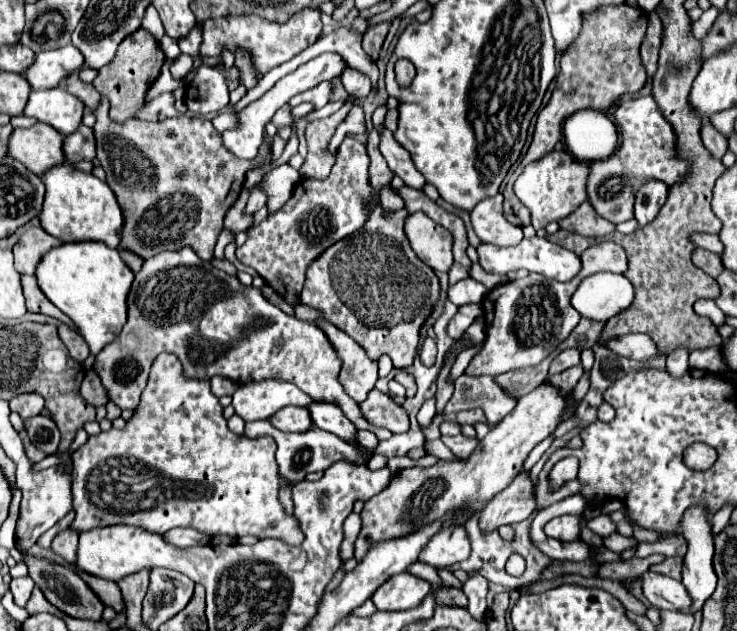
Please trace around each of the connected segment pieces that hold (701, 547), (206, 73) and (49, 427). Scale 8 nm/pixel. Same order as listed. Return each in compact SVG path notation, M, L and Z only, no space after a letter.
M694 508L694 512L686 512L686 532L682 532L682 536L690 544L684 556L682 584L686 586L692 604L680 612L694 614L704 606L704 602L714 594L716 588L716 574L712 568L714 544L710 536L710 524L702 520L702 512L698 512L698 508Z
M202 64L186 86L188 112L196 116L216 114L228 106L228 86L224 72Z
M40 414L40 416L26 420L26 432L38 450L42 450L46 454L54 454L58 450L60 432L52 418Z

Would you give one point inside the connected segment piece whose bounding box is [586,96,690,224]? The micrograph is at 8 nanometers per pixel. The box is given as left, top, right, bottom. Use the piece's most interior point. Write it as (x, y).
(647, 151)

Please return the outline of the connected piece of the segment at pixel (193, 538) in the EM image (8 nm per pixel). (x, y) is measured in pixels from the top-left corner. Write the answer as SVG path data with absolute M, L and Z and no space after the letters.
M174 528L174 530L166 532L164 536L166 536L166 540L170 540L170 544L178 544L180 548L210 544L210 536L202 534L202 532L194 530L194 528Z

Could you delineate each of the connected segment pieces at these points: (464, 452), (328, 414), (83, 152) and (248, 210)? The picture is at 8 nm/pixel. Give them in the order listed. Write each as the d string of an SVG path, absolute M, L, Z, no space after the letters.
M458 434L458 436L442 436L442 442L452 450L452 454L456 458L468 458L470 452L476 448L476 442L478 440L476 438L470 440L470 438Z
M312 402L306 406L306 410L310 412L314 426L334 432L336 436L340 436L342 440L354 440L356 436L356 428L354 424L342 414L342 410L334 404L324 404L324 402Z
M78 126L78 130L74 134L64 136L64 144L62 144L66 162L76 164L80 160L94 160L96 156L96 142L94 142L94 132L88 126Z
M254 188L252 194L250 194L250 198L248 198L248 204L246 204L246 208L244 208L244 214L254 214L254 212L258 212L264 204L266 204L264 192L260 192L258 188Z

